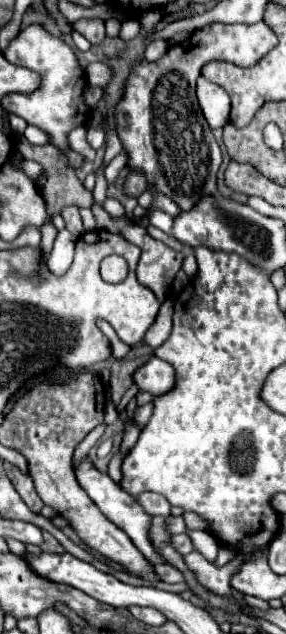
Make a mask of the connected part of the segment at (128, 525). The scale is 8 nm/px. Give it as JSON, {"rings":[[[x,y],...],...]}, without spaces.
{"rings":[[[86,456],[84,460],[80,460],[76,466],[74,466],[74,474],[76,474],[76,480],[78,484],[82,484],[82,488],[86,490],[86,494],[92,498],[92,502],[102,510],[102,514],[106,514],[118,528],[122,528],[130,540],[136,544],[136,548],[152,562],[152,564],[158,564],[162,562],[162,558],[156,554],[156,550],[152,548],[150,544],[150,538],[148,538],[148,526],[150,526],[150,516],[142,510],[142,506],[136,502],[134,496],[126,494],[108,474],[102,474],[100,470],[96,470],[96,466],[92,464],[92,460]]]}

